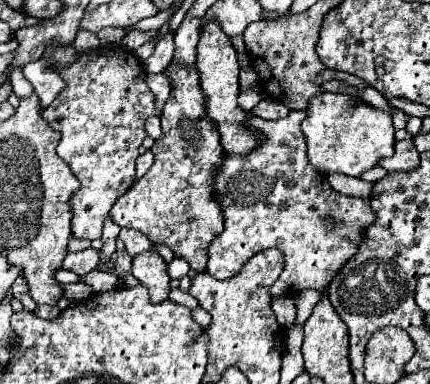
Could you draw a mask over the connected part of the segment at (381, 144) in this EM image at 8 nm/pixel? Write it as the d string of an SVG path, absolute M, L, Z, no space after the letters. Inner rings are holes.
M319 94L309 102L307 118L301 124L307 144L309 162L321 174L345 174L345 176L361 176L379 164L381 158L391 156L395 150L395 130L391 122L391 114L383 110L375 110L369 104L355 104L347 94Z

